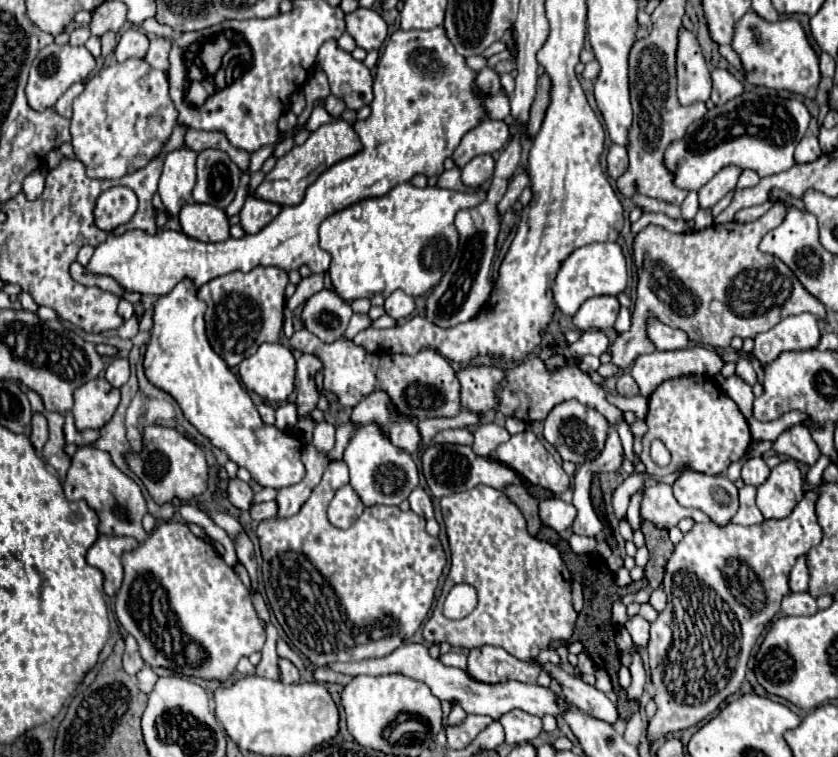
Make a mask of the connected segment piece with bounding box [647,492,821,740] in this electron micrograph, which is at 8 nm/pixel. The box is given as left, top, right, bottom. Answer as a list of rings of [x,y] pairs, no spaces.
[[[807,492],[791,516],[783,520],[765,520],[755,526],[727,524],[727,528],[719,528],[711,522],[695,524],[675,546],[663,578],[667,608],[651,624],[651,638],[647,644],[651,680],[655,686],[653,700],[657,704],[657,712],[649,720],[649,740],[695,726],[741,688],[751,648],[779,612],[783,596],[789,594],[787,580],[795,560],[821,542],[815,500],[817,492]]]

